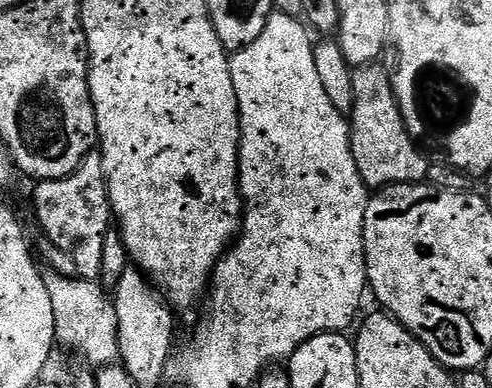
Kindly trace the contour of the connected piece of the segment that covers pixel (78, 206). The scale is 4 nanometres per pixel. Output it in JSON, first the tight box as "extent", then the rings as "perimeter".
{"extent":[34,153,113,280],"perimeter":[[[97,153],[85,157],[85,161],[69,177],[45,179],[34,184],[35,187],[35,219],[47,239],[60,251],[67,255],[69,262],[75,266],[74,274],[80,279],[98,280],[101,273],[101,257],[104,252],[107,231],[112,230],[113,216],[111,202],[107,192],[107,178],[103,168],[103,159]]]}

